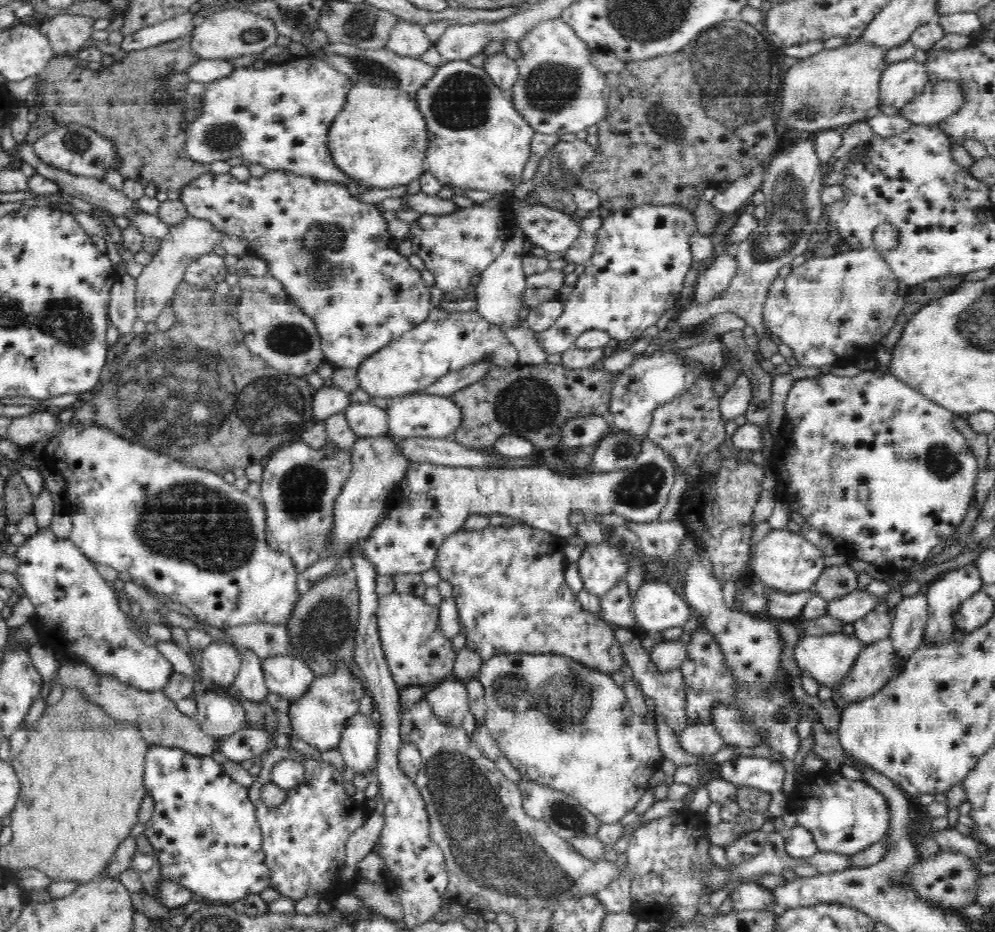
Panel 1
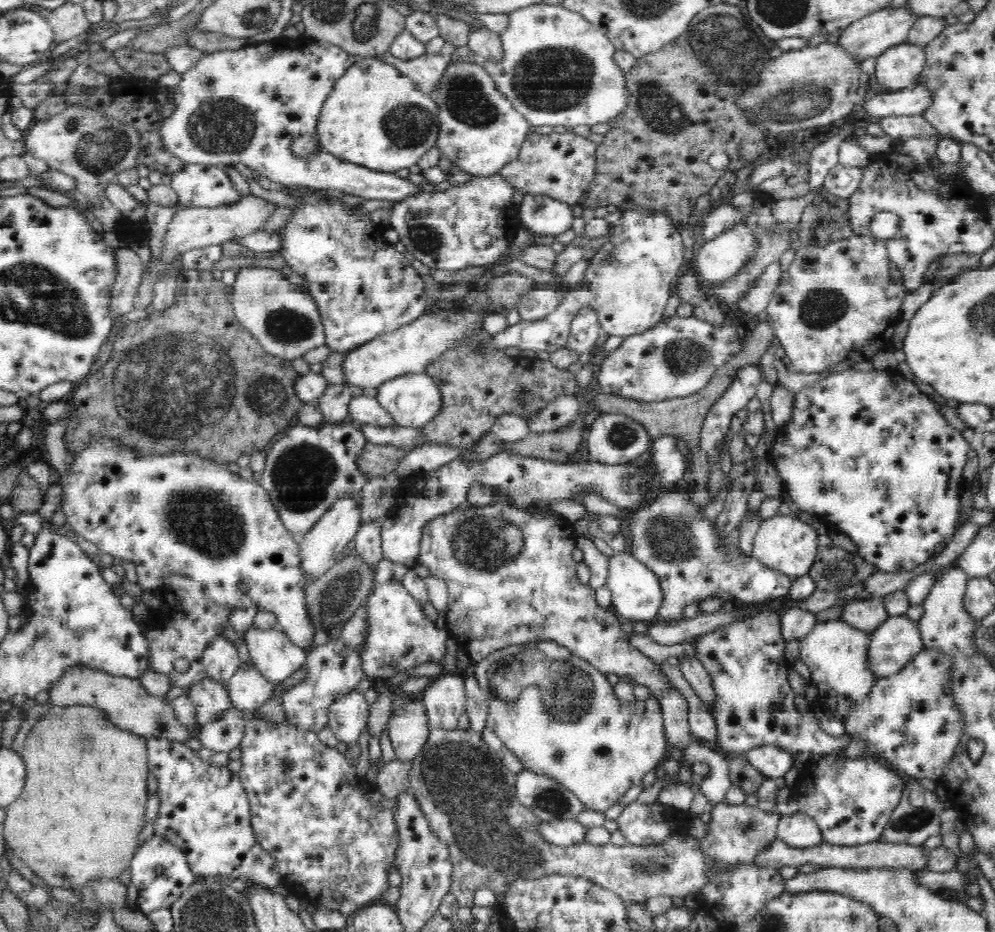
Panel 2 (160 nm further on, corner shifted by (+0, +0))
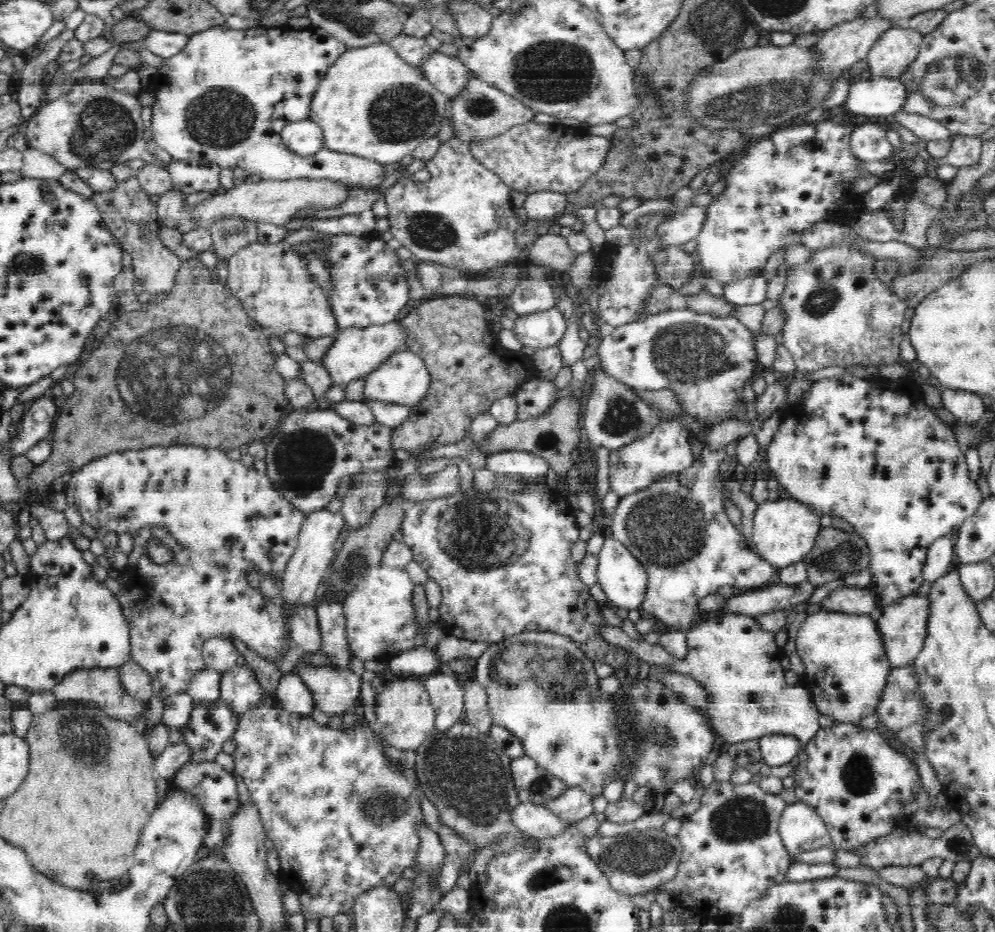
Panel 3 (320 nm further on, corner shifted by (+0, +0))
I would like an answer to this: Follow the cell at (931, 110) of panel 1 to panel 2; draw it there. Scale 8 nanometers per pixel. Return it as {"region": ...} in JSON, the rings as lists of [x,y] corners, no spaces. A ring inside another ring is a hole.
{"region":[[[916,84],[911,89],[892,91],[869,91],[869,99],[863,104],[864,112],[871,119],[882,119],[888,116],[922,116],[933,101],[933,92]]]}

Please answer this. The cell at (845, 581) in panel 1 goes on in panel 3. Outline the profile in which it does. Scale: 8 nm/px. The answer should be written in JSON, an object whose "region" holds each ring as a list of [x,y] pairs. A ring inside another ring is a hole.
{"region":[[[831,526],[821,529],[813,549],[803,561],[807,568],[807,579],[817,587],[868,568],[869,558],[868,545],[858,533],[841,531]]]}

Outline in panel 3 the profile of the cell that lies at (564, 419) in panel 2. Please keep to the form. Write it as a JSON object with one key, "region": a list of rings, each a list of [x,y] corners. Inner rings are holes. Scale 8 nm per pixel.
{"region":[[[528,378],[516,389],[517,420],[540,416],[558,402],[554,383],[550,379]]]}

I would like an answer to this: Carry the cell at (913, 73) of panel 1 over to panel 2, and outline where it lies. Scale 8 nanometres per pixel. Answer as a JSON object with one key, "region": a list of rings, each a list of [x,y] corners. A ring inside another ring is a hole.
{"region":[[[908,41],[900,45],[894,45],[875,57],[875,67],[873,74],[876,76],[872,83],[874,88],[884,91],[911,89],[918,84],[919,76],[924,68],[926,60],[924,47],[918,44],[912,44]]]}

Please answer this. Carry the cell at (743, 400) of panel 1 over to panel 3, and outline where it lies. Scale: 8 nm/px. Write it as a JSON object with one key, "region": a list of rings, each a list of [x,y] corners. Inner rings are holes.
{"region":[[[704,444],[698,462],[685,472],[661,482],[656,481],[638,493],[621,497],[607,524],[607,534],[621,542],[647,571],[647,594],[641,606],[642,614],[654,617],[656,622],[664,624],[668,630],[687,631],[707,618],[699,608],[700,600],[718,593],[722,586],[758,588],[770,582],[778,570],[771,562],[750,552],[740,529],[736,529],[724,516],[724,505],[721,502],[724,478],[720,477],[718,468],[724,458],[724,448],[712,451]]]}

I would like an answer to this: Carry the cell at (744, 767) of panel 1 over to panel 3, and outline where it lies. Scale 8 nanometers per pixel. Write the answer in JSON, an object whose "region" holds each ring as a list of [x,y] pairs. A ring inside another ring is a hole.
{"region":[[[780,734],[760,738],[759,744],[764,764],[771,768],[788,764],[803,747],[795,738]]]}

